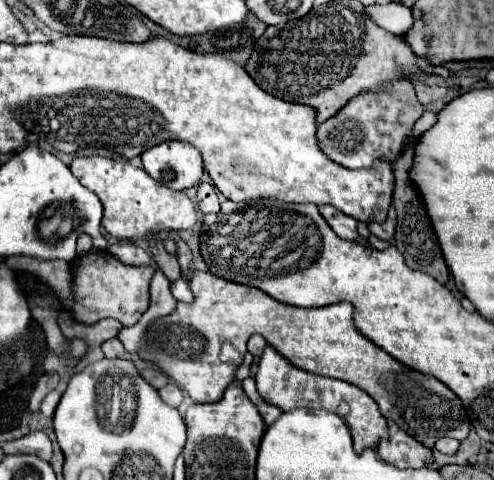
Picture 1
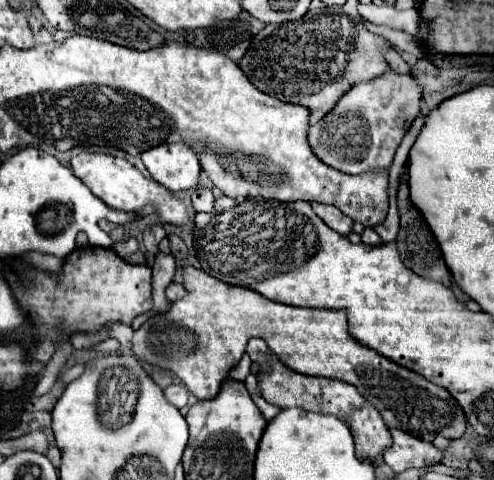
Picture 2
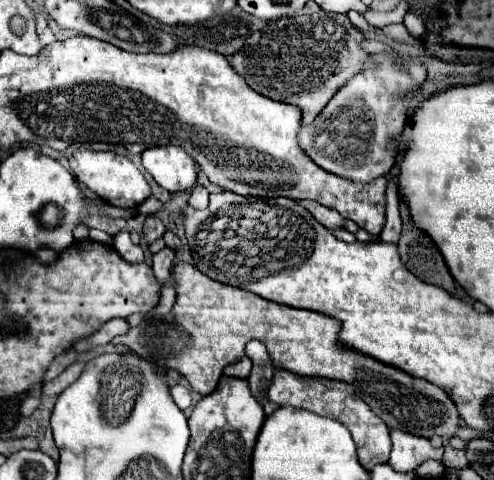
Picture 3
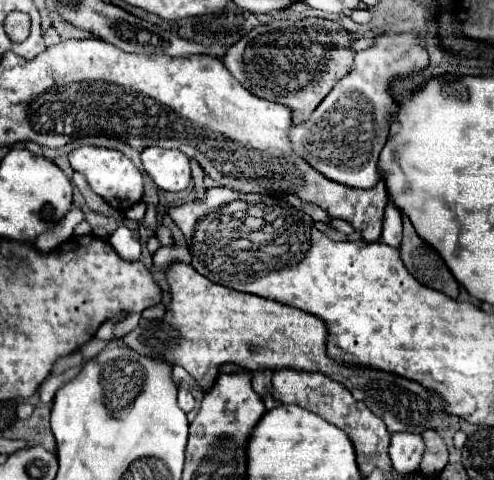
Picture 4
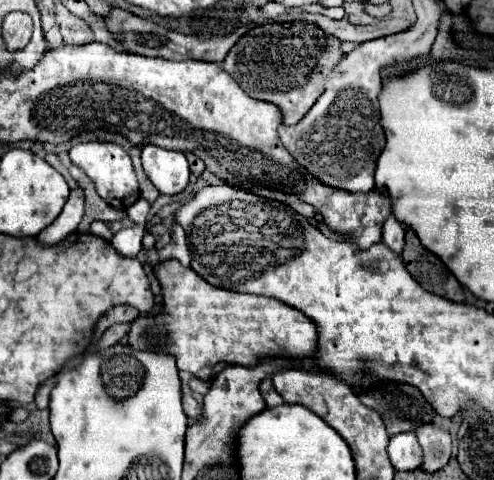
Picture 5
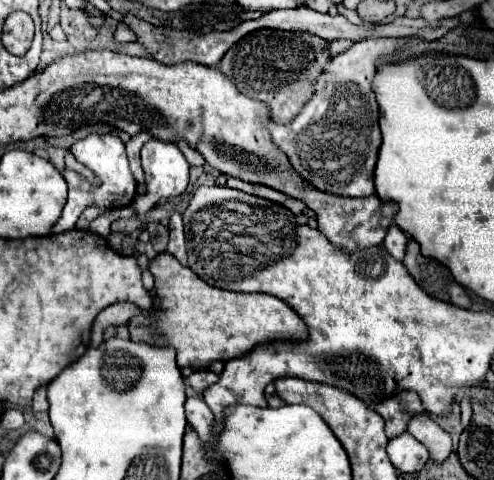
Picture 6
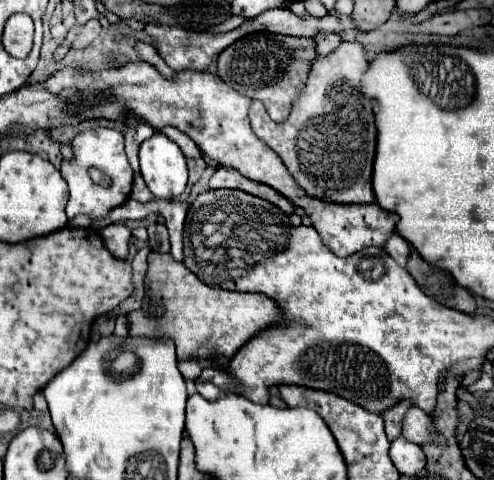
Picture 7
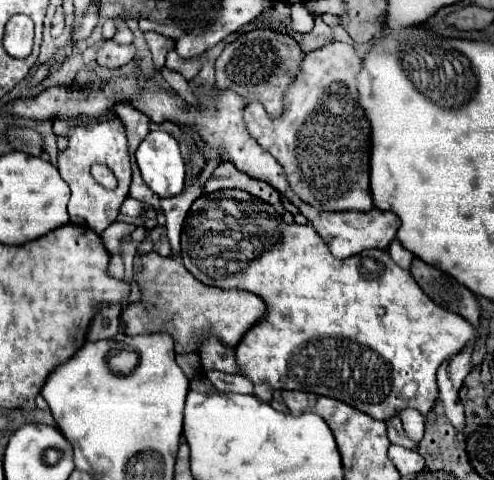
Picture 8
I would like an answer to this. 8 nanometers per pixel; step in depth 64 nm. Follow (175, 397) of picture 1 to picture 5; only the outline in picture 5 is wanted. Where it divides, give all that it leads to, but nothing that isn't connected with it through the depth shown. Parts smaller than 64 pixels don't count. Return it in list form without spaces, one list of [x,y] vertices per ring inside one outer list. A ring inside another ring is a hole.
[[[184,394],[182,404],[184,404],[184,412],[186,412],[188,418],[194,418],[194,420],[202,418],[202,406],[190,394]]]

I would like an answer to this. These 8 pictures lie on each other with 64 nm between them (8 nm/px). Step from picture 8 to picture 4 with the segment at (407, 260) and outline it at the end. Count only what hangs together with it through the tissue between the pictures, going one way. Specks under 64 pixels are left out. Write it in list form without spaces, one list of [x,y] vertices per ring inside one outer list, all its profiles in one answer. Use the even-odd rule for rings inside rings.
[[[392,204],[386,206],[384,228],[382,228],[382,238],[380,240],[384,244],[392,246],[392,248],[398,248],[400,242],[402,242],[402,218],[400,218],[400,212]]]

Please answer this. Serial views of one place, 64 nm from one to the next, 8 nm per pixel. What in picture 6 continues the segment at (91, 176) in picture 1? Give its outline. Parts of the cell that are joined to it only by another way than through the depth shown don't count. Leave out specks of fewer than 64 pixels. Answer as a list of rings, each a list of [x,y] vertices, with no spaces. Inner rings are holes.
[[[88,134],[86,138],[76,140],[70,150],[80,164],[88,166],[102,180],[100,188],[70,188],[70,200],[72,200],[74,216],[82,214],[82,210],[86,210],[88,206],[108,210],[112,206],[124,208],[124,206],[132,204],[132,200],[136,196],[136,180],[132,178],[132,172],[128,166],[124,142],[116,134]]]

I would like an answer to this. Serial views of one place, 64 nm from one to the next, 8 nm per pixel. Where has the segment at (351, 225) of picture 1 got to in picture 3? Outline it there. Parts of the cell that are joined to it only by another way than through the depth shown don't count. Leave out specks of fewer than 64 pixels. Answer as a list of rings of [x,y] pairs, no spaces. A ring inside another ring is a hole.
[[[298,200],[298,204],[304,206],[304,208],[310,208],[310,214],[312,214],[322,226],[326,226],[326,228],[342,228],[344,218],[342,218],[336,210],[330,210],[330,208],[322,206],[322,204],[318,204],[318,202],[312,202],[312,200]]]

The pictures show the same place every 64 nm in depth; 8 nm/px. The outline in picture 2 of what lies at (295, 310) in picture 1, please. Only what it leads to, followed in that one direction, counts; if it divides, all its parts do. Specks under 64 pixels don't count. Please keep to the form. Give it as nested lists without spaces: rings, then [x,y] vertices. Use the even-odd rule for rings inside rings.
[[[182,266],[186,296],[172,308],[144,322],[132,338],[136,358],[176,374],[198,400],[218,394],[228,370],[236,366],[250,338],[266,340],[272,354],[290,370],[308,376],[336,378],[354,384],[358,392],[380,412],[388,428],[404,430],[432,442],[436,434],[454,440],[466,430],[466,416],[448,390],[428,382],[424,376],[388,362],[374,350],[350,338],[344,310],[312,310],[278,304],[240,286],[228,286],[204,270]]]

